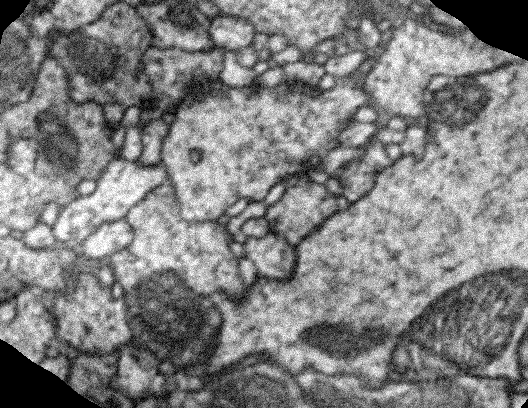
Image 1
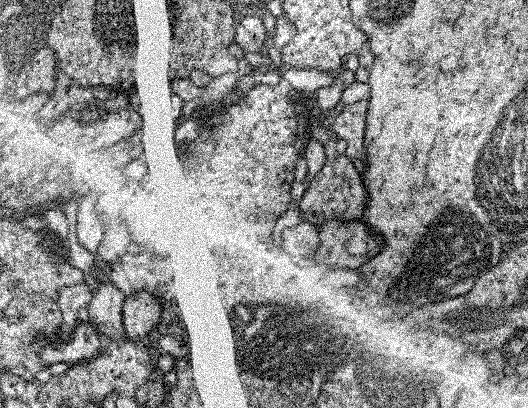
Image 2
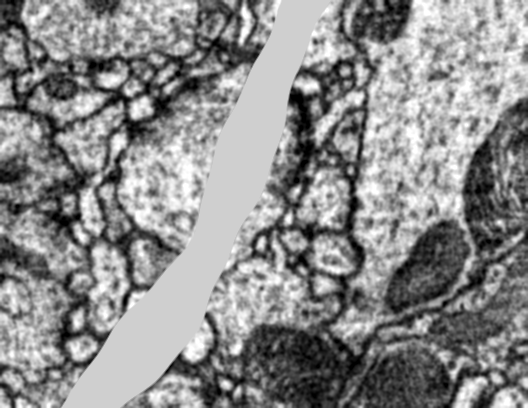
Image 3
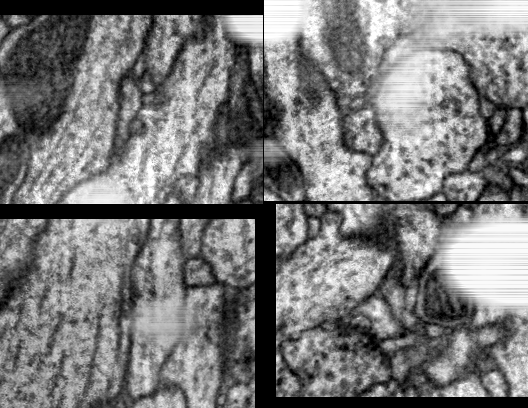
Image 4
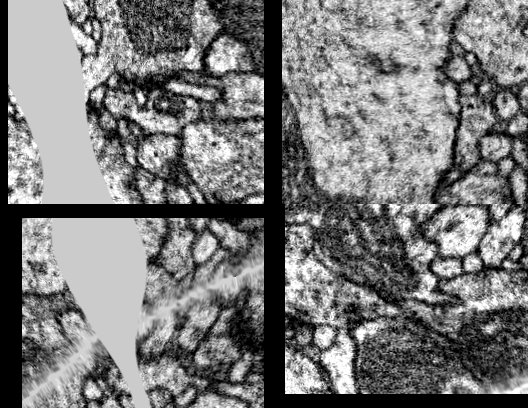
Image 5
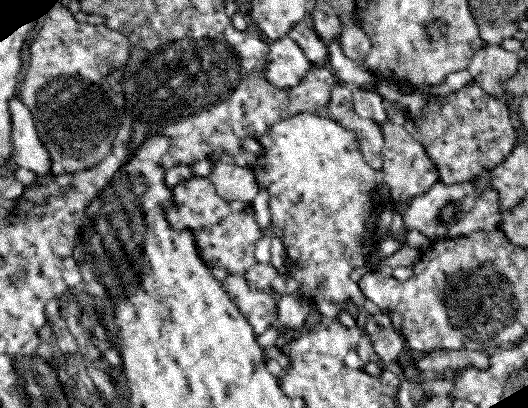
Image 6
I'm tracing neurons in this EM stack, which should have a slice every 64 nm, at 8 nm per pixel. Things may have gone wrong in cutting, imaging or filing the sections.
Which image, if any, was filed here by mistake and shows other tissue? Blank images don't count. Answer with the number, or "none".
4

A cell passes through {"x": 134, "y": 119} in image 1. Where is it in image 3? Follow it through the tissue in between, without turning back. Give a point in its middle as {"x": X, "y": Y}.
{"x": 67, "y": 200}

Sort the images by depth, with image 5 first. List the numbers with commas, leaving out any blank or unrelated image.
5, 6, 2, 3, 1

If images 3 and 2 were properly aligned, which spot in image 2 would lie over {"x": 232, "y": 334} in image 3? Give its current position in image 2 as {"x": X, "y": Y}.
{"x": 174, "y": 313}

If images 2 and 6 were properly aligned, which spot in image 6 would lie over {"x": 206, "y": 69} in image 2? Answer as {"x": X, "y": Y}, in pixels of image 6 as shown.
{"x": 403, "y": 285}

